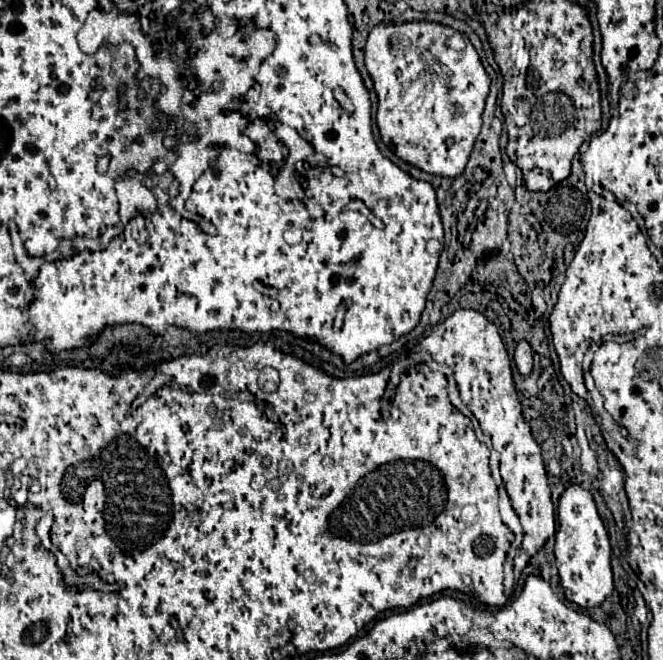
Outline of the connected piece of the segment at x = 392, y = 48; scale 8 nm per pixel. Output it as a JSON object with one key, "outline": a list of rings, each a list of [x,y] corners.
{"outline":[[[431,21],[379,23],[371,29],[365,47],[365,65],[379,97],[377,125],[385,145],[389,145],[399,159],[439,177],[457,177],[463,173],[481,129],[481,113],[491,85],[473,45],[467,45],[463,51],[455,51],[447,45],[453,33],[453,27]]]}

